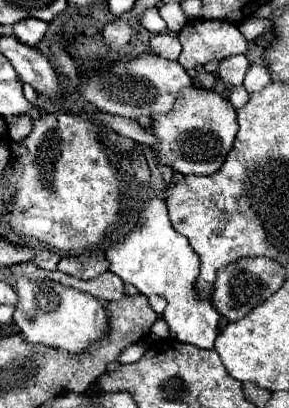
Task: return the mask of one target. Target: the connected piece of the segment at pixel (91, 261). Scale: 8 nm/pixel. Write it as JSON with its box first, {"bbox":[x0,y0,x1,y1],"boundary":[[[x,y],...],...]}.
{"bbox":[59,251,109,279],"boundary":[[[97,251],[97,255],[77,255],[77,257],[63,257],[59,261],[59,271],[79,277],[79,279],[95,279],[101,273],[105,273],[109,267],[109,261],[105,259],[103,251]]]}

